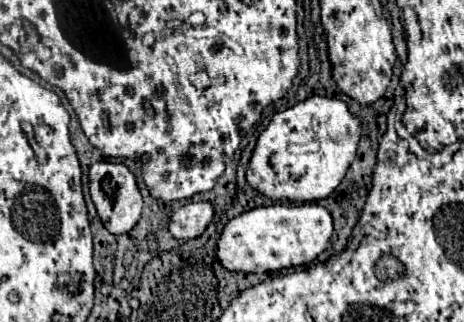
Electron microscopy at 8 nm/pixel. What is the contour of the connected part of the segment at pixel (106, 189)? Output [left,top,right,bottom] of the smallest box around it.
[90,162,142,234]

